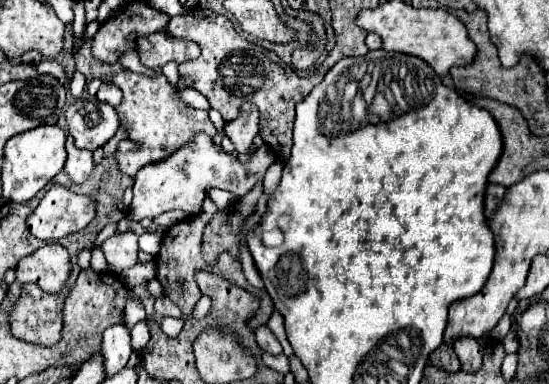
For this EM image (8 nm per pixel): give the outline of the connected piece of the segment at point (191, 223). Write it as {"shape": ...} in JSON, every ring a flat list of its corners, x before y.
{"shape":[[206,199,204,205,202,205,202,213,194,215,194,217,186,217,182,219,180,223,172,225,166,229,164,233,164,239,162,239,162,245,160,245,160,251,156,255,156,279,160,281,162,285,162,293,180,307,182,315,190,315,196,301,202,297,200,289,198,289,198,283,194,279,194,271,198,269,204,269,204,259,200,255,200,245,202,245,202,231,204,227,208,225,210,217,218,211,218,207]]}

